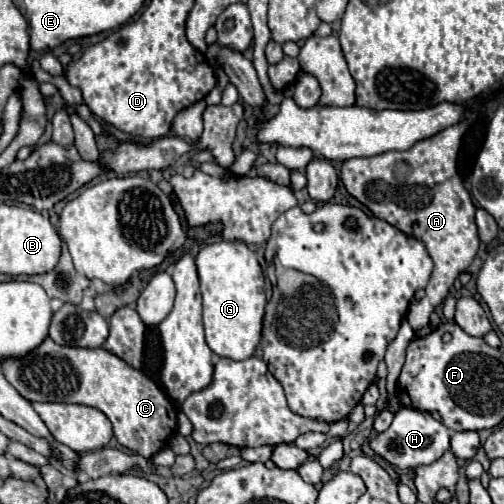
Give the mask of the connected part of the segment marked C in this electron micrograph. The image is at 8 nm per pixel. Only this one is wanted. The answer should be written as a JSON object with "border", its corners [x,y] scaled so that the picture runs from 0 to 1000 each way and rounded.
{"border":[[[91,671],[67,698],[52,702],[48,710],[8,714],[4,734],[12,742],[12,754],[60,798],[139,798],[139,802],[167,802],[167,806],[194,810],[222,837],[226,869],[246,889],[254,889],[286,909],[302,909],[313,893],[329,889],[337,869],[349,861],[353,813],[341,802],[341,794],[286,738],[254,726],[230,702],[218,702],[206,690],[179,694],[179,690],[119,687],[103,671]]]}

